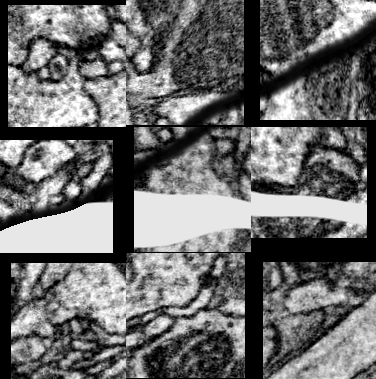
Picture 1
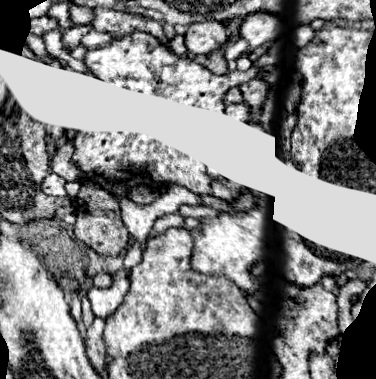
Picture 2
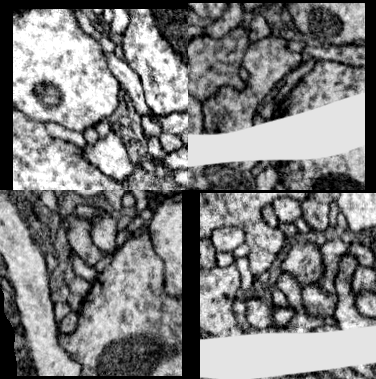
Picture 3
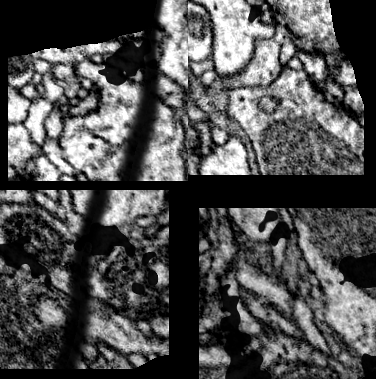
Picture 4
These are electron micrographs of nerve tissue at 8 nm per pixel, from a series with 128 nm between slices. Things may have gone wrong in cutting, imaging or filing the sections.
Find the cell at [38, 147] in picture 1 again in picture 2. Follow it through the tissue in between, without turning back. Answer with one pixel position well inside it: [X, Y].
[264, 30]

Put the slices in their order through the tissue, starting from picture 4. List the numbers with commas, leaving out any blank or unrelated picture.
4, 1, 2, 3

